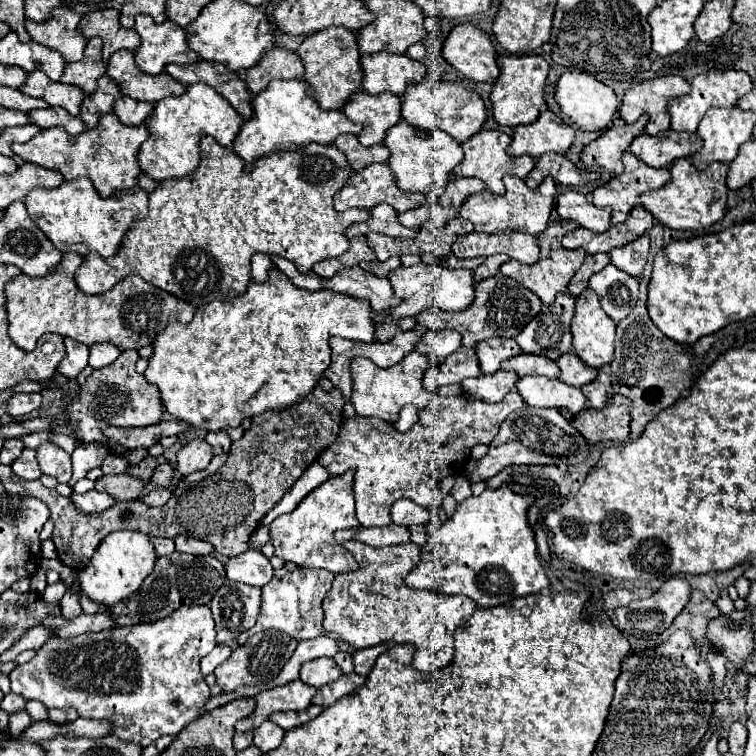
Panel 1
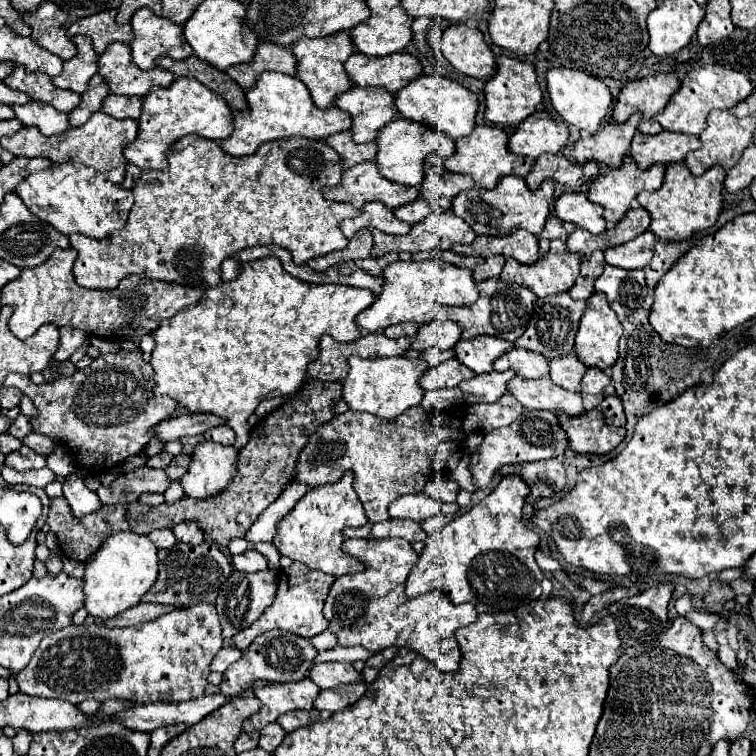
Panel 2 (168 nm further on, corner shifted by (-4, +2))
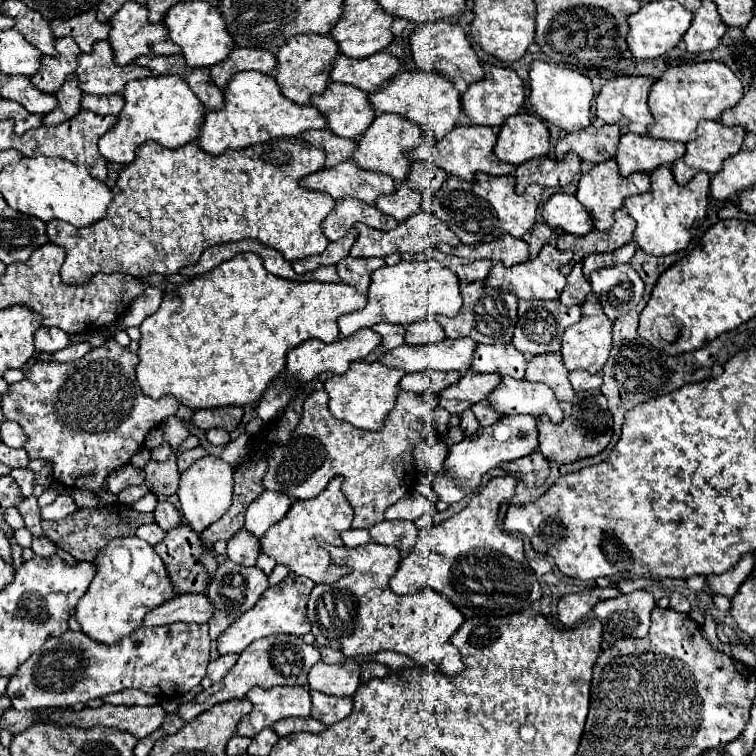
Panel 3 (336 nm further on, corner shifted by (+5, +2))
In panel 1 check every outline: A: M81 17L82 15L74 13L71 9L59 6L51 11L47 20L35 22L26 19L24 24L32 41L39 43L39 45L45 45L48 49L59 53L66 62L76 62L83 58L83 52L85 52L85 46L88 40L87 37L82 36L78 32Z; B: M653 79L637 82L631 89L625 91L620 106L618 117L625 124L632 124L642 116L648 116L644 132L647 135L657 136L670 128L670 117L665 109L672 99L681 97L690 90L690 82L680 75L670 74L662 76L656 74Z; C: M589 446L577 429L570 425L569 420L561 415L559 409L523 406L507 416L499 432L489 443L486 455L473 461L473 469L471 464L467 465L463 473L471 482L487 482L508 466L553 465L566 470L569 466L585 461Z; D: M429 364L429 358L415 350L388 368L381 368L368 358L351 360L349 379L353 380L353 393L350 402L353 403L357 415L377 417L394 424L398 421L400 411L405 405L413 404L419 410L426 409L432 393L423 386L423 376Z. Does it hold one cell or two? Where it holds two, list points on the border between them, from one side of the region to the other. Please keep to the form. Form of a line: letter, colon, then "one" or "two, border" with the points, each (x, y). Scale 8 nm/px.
A: one
B: one
C: one
D: one

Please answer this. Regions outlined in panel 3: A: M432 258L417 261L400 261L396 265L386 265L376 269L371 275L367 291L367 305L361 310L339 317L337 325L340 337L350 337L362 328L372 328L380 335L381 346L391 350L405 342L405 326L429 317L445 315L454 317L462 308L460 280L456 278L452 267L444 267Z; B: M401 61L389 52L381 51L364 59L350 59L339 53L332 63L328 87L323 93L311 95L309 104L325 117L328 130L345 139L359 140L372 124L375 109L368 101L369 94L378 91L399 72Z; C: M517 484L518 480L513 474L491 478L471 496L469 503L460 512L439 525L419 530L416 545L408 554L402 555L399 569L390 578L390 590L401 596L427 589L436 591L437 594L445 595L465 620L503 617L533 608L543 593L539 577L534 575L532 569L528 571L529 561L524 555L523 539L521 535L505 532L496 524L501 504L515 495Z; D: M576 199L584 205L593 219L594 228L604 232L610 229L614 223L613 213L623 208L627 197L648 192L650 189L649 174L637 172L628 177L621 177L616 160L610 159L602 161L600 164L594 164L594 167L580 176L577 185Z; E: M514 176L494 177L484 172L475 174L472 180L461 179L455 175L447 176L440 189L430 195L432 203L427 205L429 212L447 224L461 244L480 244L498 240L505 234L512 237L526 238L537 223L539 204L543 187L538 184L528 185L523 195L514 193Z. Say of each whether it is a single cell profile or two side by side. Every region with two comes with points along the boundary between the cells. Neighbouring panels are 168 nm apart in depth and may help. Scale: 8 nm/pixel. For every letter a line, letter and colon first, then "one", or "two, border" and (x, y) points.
A: two, border (404, 326), (391, 322), (377, 322), (370, 327)
B: two, border (329, 82), (351, 84), (369, 93)
C: one
D: one
E: one

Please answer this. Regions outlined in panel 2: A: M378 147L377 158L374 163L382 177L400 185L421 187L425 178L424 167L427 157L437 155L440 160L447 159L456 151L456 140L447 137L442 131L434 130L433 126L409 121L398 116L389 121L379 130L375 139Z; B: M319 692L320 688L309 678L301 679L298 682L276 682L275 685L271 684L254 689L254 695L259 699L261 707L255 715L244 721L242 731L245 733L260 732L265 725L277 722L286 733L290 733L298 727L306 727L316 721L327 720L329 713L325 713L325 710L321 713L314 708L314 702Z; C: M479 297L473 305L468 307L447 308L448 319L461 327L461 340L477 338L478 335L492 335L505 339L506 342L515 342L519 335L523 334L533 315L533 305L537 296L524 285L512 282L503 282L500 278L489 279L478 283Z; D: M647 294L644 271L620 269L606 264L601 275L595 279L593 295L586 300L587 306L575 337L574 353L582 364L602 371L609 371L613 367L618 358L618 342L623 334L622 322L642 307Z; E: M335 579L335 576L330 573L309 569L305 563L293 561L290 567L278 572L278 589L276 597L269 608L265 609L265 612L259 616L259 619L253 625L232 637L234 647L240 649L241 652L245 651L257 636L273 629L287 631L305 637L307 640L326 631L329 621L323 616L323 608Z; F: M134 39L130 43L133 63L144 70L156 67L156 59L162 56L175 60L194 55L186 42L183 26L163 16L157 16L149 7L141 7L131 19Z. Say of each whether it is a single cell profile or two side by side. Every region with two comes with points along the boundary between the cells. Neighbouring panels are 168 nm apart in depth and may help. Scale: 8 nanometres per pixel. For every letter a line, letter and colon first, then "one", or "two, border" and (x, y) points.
A: one
B: two, border (313, 708), (308, 710), (290, 710), (282, 714), (276, 721)
C: one
D: two, border (594, 291), (599, 291), (605, 295), (610, 308), (621, 322)
E: one
F: one

